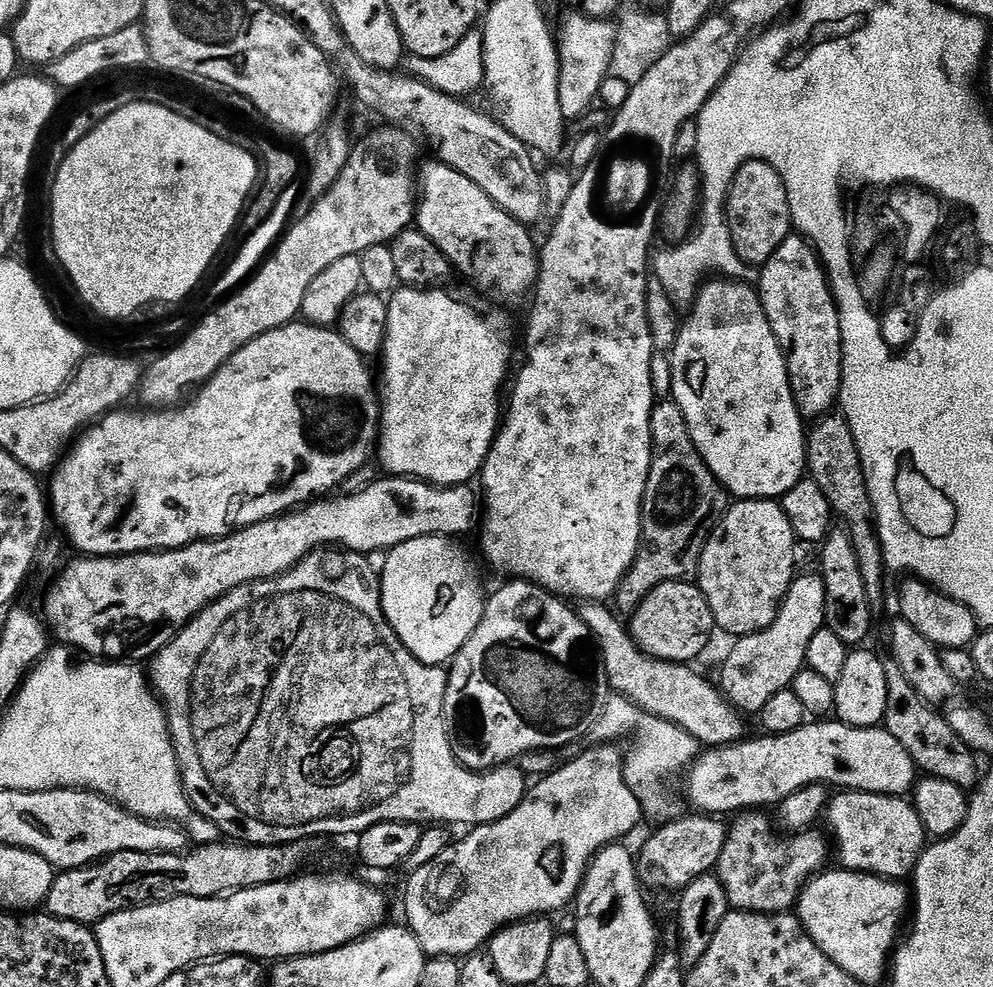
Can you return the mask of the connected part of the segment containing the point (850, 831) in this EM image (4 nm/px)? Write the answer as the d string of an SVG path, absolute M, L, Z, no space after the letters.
M840 790L829 799L826 820L827 816L828 824L836 835L836 844L840 847L840 860L844 863L841 865L849 872L866 872L869 876L882 876L885 880L900 882L911 877L918 858L924 853L926 847L924 827L915 807L903 796Z

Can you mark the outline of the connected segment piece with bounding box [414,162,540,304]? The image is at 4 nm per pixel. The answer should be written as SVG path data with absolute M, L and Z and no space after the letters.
M431 162L432 164L421 163L418 168L418 203L414 213L415 227L420 229L422 234L426 234L426 238L430 238L430 242L434 242L434 246L438 246L438 250L442 250L442 254L446 254L446 258L451 262L453 269L457 273L461 272L468 280L473 280L480 288L492 288L492 296L496 300L501 300L504 304L512 304L515 300L520 300L524 295L531 293L536 286L536 278L540 274L540 258L538 255L538 244L532 241L532 236L525 225L520 224L514 218L510 218L510 214L506 214L506 210L502 210L493 202L486 194L486 190L474 186L474 182L470 182L470 178L466 178L466 174L458 174L458 170L454 170L450 166L439 162Z

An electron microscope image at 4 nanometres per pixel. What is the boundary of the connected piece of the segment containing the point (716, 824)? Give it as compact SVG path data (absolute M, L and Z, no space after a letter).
M694 814L680 816L664 824L638 851L636 870L645 889L665 888L679 894L694 878L700 878L716 871L718 858L722 858L722 846L726 846L728 824L715 815Z

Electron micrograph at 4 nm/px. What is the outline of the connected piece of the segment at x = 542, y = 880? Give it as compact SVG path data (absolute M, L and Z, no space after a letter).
M600 744L597 746L597 748L586 749L585 752L581 754L581 756L574 757L573 760L569 762L569 764L562 765L561 768L557 770L557 772L550 773L549 776L545 778L545 780L540 780L537 782L537 784L533 783L531 787L529 787L524 797L524 801L521 802L521 804L519 804L517 808L513 812L511 812L511 814L509 814L509 816L507 816L506 818L502 818L501 820L499 820L498 822L494 822L493 824L482 824L473 827L471 831L469 831L472 833L470 833L469 836L462 837L461 840L453 846L453 848L448 848L445 850L445 852L438 853L437 856L429 862L429 864L424 864L421 866L421 868L414 869L412 872L412 877L410 877L408 880L408 885L406 885L404 888L404 916L406 919L408 919L405 920L406 926L418 938L418 942L422 946L422 950L424 951L425 957L431 958L434 956L450 956L453 958L463 958L465 956L470 956L473 952L481 951L481 949L483 949L485 945L487 945L489 941L491 941L492 937L495 936L501 928L506 928L508 927L508 925L516 923L517 920L540 918L543 917L545 914L552 914L548 912L556 912L559 910L559 908L566 907L567 904L569 907L569 905L571 905L576 899L576 894L580 888L580 884L583 882L583 878L587 873L587 868L591 863L592 859L595 858L595 856L599 854L599 852L603 850L603 848L606 847L608 844L615 844L617 842L623 841L625 839L623 836L630 835L631 832L639 826L640 819L642 819L643 816L646 816L646 809L644 805L641 804L640 797L637 796L635 790L628 785L628 779L624 776L625 763L625 753L623 751L620 753L619 750L616 749L615 746L612 744Z

